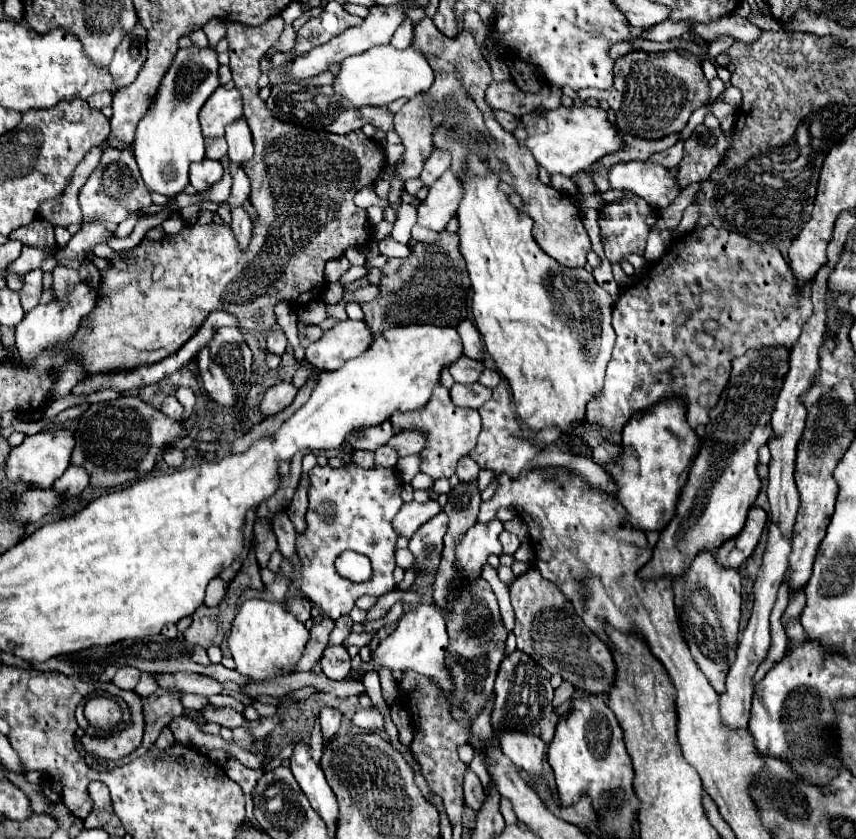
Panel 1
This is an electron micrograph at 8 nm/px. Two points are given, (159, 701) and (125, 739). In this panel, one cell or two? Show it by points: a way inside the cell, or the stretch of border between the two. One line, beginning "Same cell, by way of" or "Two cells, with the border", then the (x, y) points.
Two cells, with the border (110, 761), (118, 761), (123, 757), (127, 757), (127, 755), (130, 755), (141, 744), (144, 731), (142, 698)

